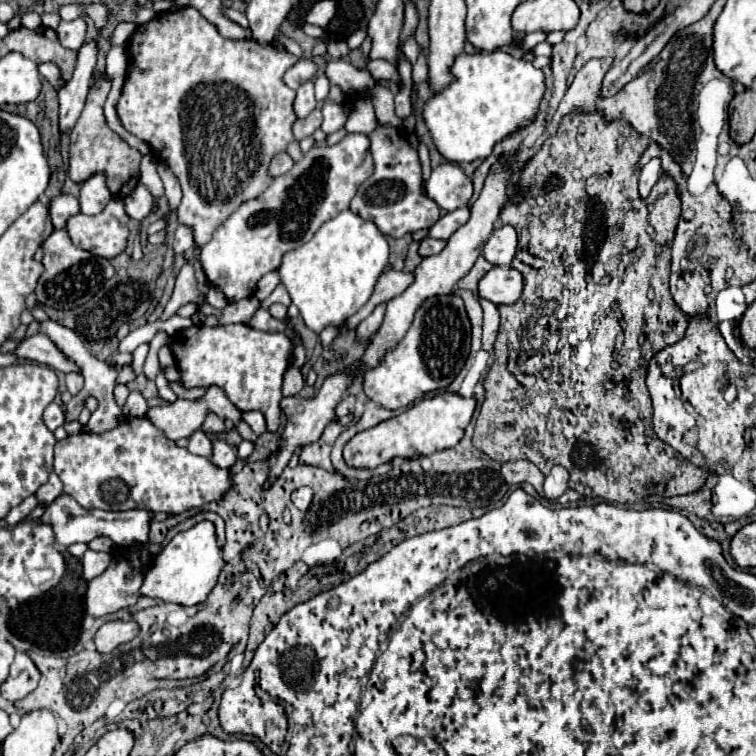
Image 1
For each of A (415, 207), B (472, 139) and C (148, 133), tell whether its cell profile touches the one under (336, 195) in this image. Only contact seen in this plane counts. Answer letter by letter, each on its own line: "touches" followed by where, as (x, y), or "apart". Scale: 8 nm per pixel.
A: touches (370, 175)
B: apart
C: touches (234, 212)

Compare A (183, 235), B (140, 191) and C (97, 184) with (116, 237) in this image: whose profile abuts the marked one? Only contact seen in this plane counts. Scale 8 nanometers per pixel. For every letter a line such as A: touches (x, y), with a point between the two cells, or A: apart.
A: apart
B: touches (126, 212)
C: touches (99, 212)

